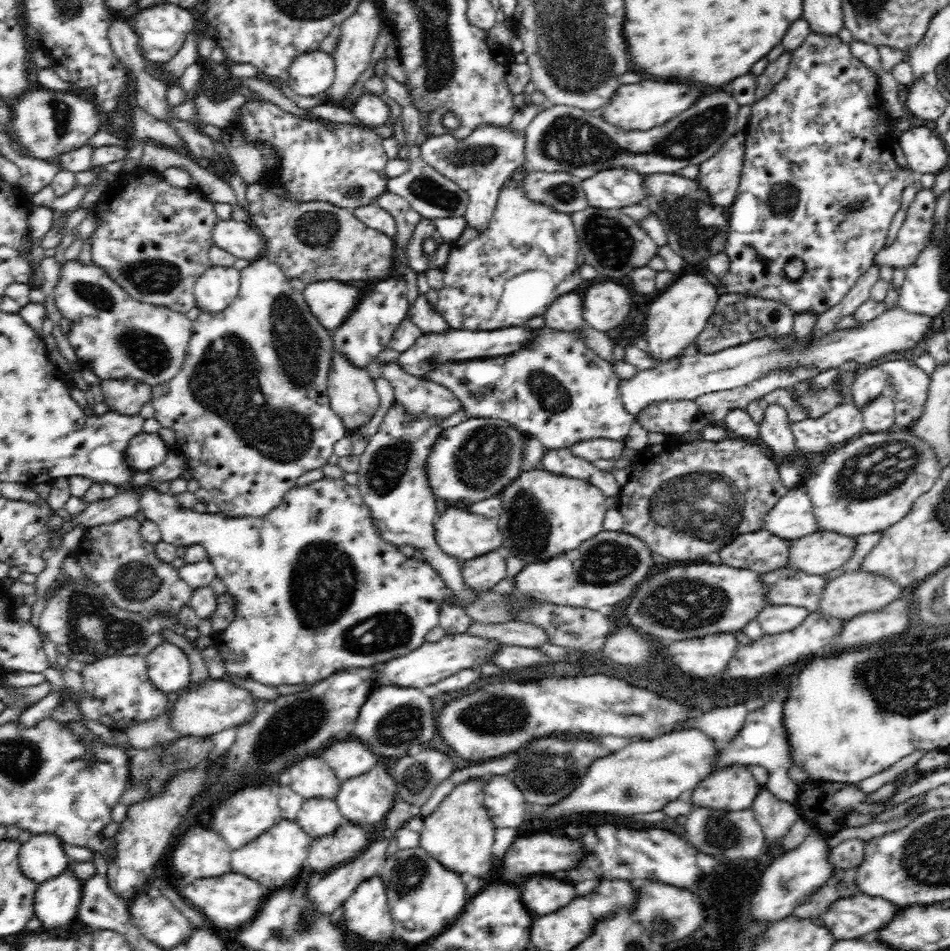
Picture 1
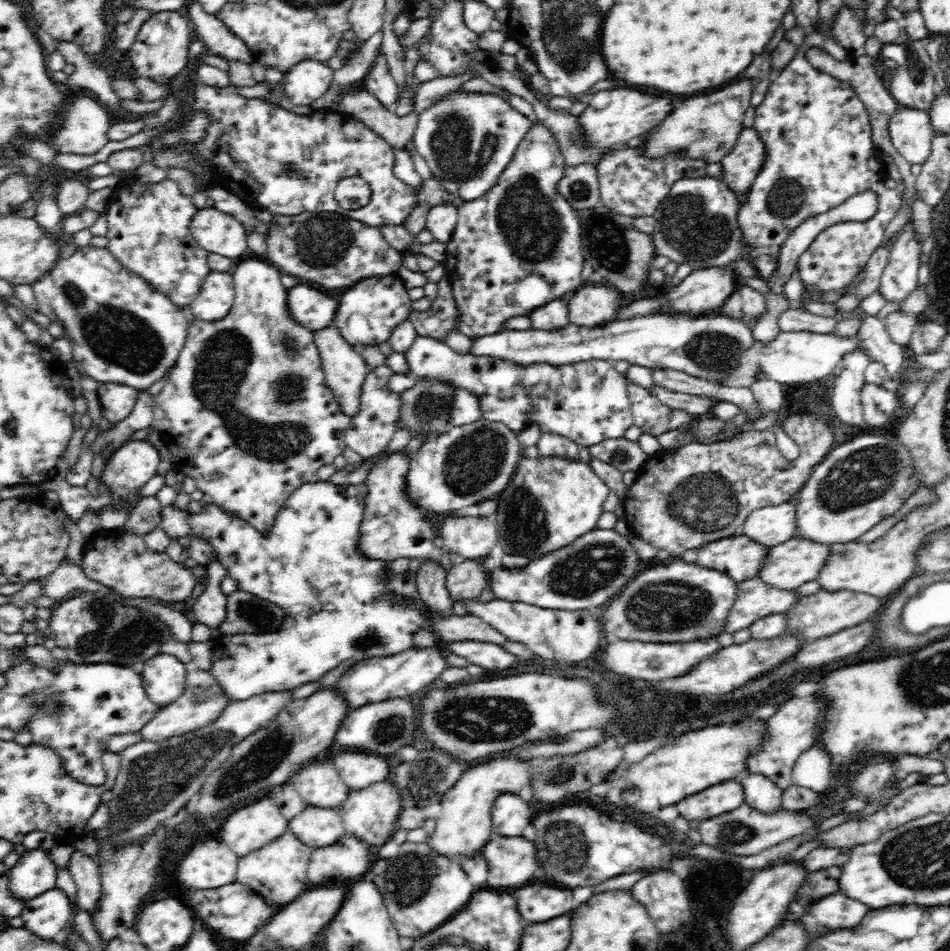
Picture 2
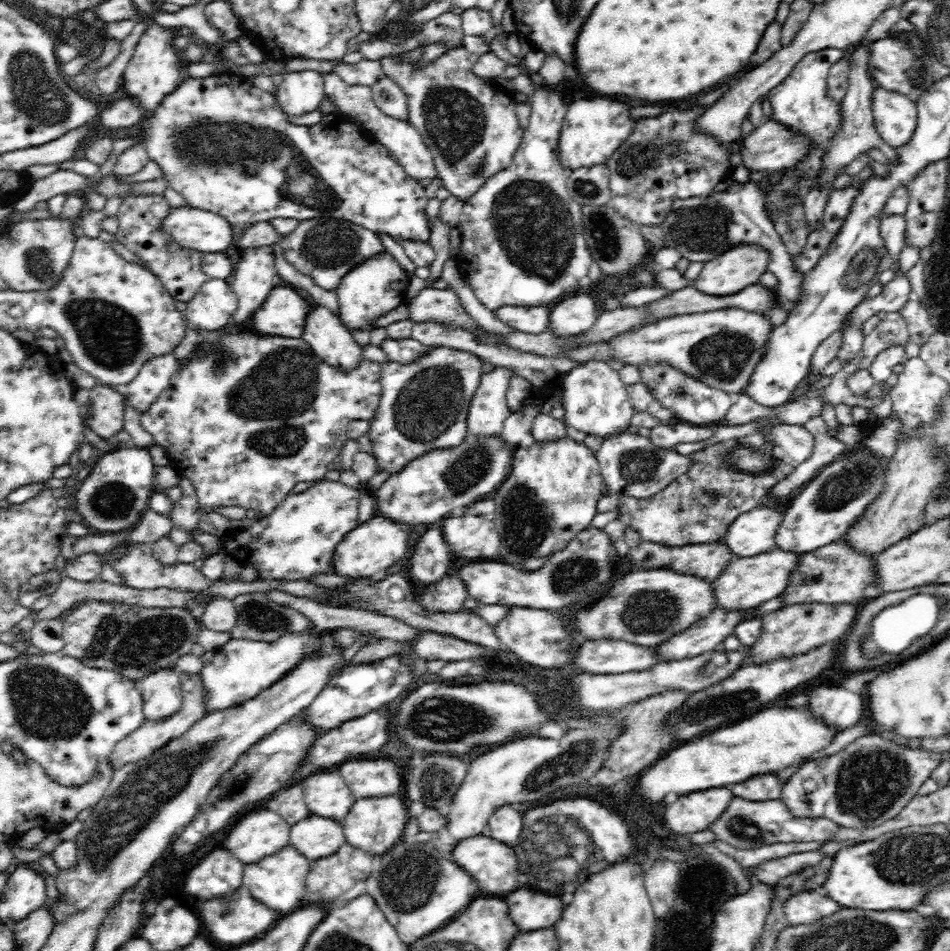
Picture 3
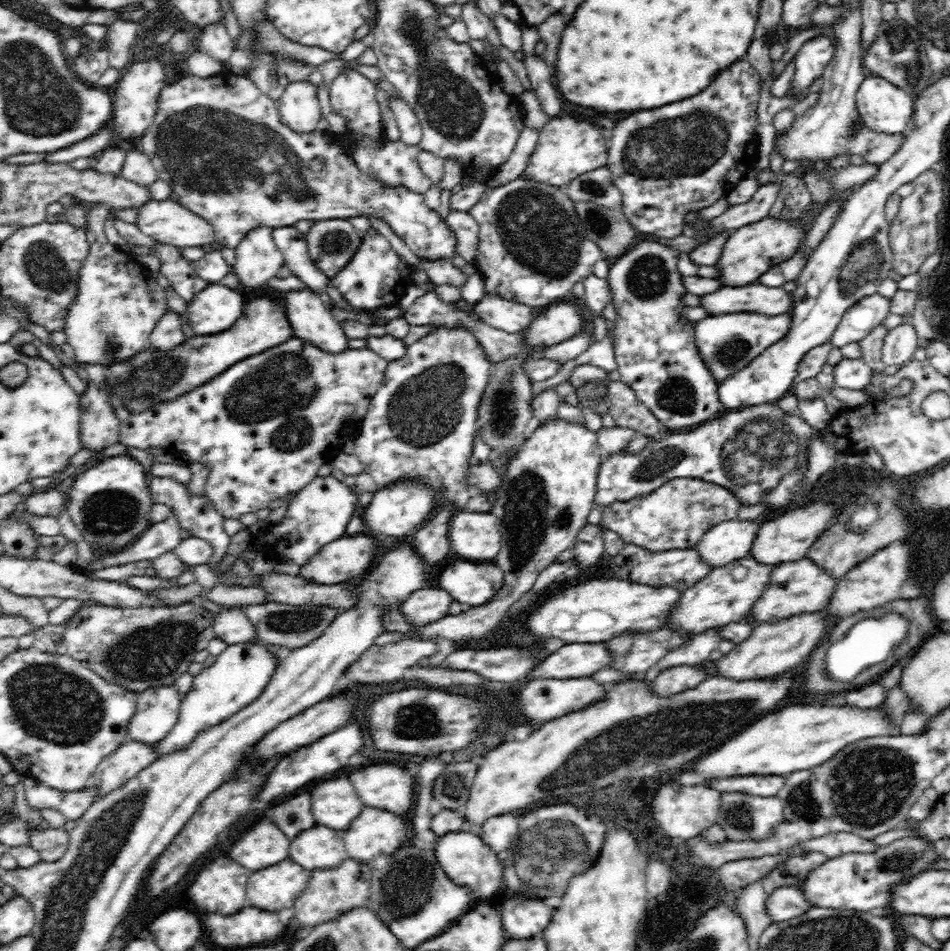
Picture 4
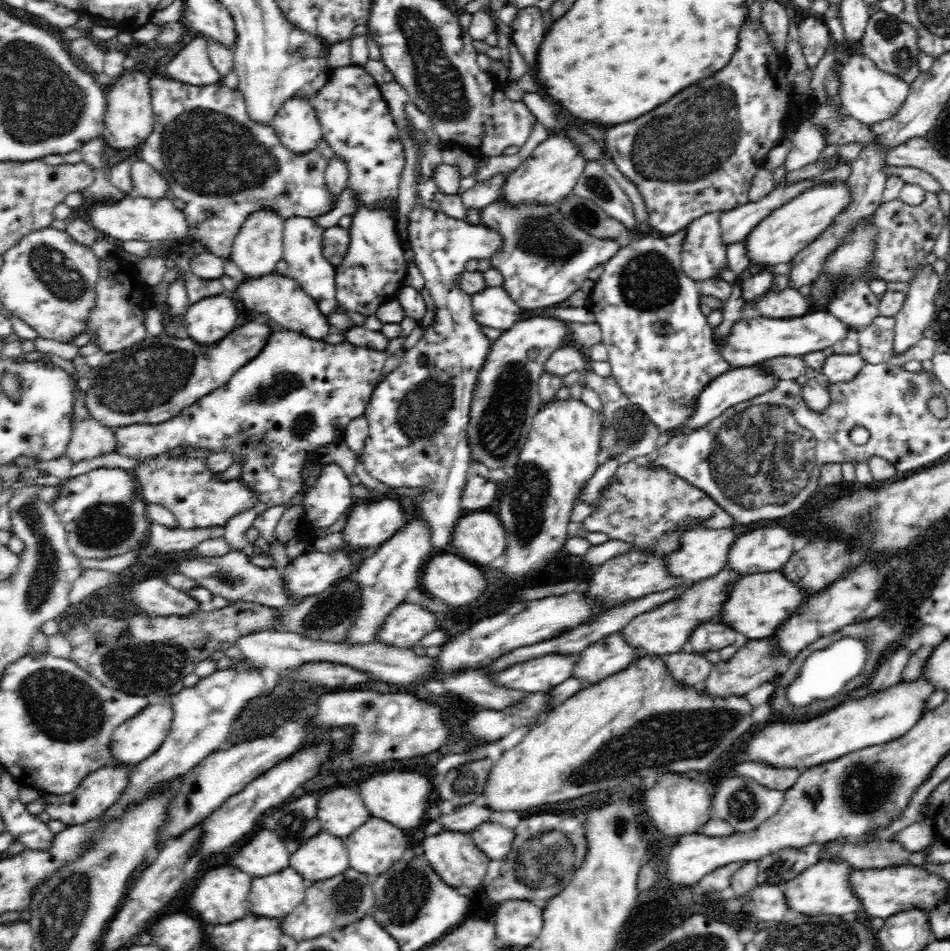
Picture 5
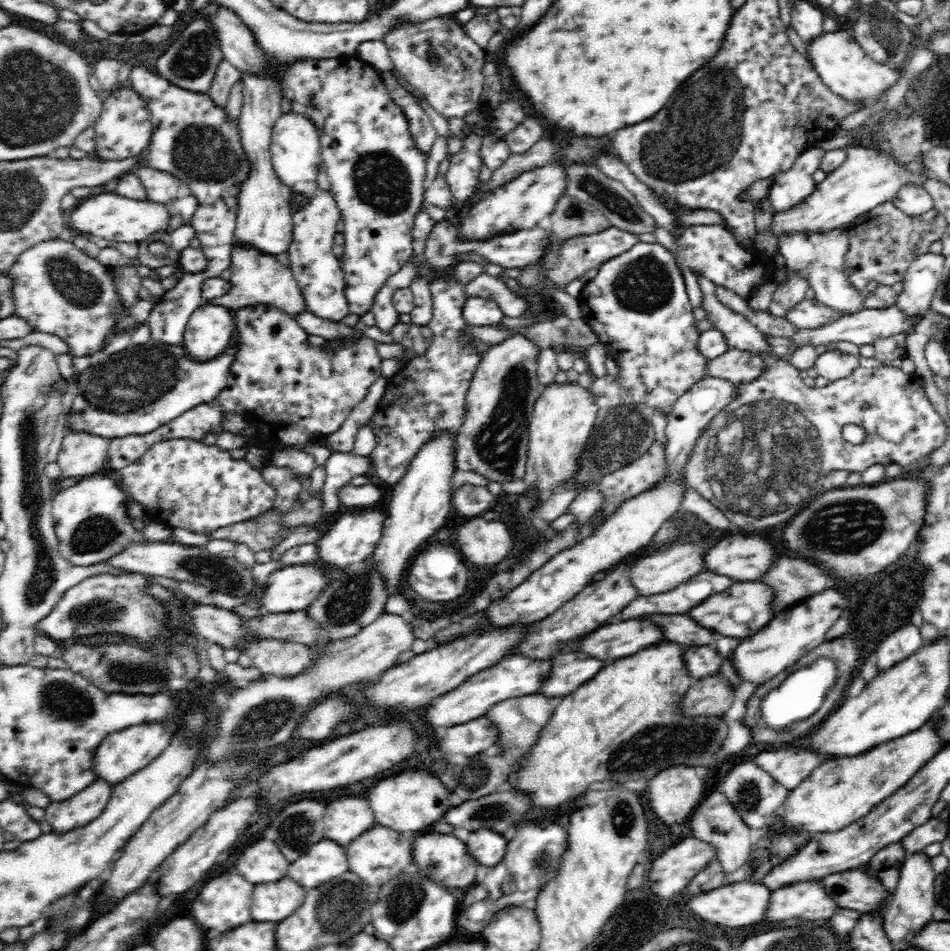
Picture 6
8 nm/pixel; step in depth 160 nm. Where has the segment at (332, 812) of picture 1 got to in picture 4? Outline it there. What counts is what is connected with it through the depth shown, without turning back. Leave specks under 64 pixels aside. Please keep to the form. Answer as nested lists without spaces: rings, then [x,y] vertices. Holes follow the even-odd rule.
[[[316,825],[297,834],[290,843],[289,858],[312,872],[339,867],[348,859],[348,853],[341,832]]]

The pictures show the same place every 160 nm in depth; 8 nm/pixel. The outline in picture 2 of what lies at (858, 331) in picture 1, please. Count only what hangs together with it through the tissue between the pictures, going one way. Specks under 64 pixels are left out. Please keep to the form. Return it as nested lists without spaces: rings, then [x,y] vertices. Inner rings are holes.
[[[810,331],[800,332],[781,332],[772,342],[760,343],[756,341],[751,349],[745,350],[741,354],[739,367],[729,374],[729,377],[723,382],[728,387],[749,387],[756,374],[765,372],[770,380],[775,380],[781,386],[789,386],[812,380],[820,380],[836,366],[840,366],[842,356],[854,348],[860,348],[860,343],[856,336],[838,337],[838,335],[818,334]]]

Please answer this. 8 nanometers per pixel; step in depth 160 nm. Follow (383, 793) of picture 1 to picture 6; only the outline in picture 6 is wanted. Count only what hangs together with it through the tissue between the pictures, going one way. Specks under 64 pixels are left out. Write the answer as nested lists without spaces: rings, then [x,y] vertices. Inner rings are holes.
[[[374,825],[345,846],[349,870],[375,889],[379,889],[383,884],[406,871],[406,867],[412,861],[410,851],[410,843],[402,837],[401,833],[380,825]]]

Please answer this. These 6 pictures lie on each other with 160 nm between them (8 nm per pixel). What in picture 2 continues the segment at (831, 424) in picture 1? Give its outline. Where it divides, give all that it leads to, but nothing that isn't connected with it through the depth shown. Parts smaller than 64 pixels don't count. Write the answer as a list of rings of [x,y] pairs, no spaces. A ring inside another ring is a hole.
[[[862,348],[846,352],[840,360],[842,372],[835,377],[832,408],[835,418],[848,424],[865,428],[865,414],[860,400],[860,392],[865,382],[865,370],[870,362]]]

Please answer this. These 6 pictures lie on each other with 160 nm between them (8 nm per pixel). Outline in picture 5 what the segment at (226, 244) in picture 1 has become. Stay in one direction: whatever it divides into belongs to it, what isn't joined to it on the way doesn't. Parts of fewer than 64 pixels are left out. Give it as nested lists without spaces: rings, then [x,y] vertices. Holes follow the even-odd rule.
[[[132,195],[123,196],[120,200],[102,200],[95,204],[87,215],[92,226],[103,238],[116,243],[128,240],[142,240],[151,244],[165,240],[177,241],[189,236],[190,233],[185,214],[168,198],[151,199]]]

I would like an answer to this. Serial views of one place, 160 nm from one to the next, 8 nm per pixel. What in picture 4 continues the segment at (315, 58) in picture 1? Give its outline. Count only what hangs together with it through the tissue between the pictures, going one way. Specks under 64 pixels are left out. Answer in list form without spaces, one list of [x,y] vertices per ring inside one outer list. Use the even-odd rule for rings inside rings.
[[[291,82],[277,101],[277,108],[280,123],[300,134],[314,131],[322,113],[316,85],[310,82]]]

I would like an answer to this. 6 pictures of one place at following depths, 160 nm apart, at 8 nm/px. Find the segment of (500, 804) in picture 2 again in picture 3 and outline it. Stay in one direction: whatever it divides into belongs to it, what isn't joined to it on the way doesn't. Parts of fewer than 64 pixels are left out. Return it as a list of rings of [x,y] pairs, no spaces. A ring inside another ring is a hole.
[[[509,806],[498,807],[490,816],[486,834],[501,843],[512,843],[522,832],[522,813]]]

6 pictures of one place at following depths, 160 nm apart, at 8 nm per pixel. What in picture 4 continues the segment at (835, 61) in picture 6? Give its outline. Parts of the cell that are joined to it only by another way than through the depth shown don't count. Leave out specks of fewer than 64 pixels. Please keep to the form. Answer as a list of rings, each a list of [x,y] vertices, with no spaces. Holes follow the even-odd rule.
[[[869,72],[864,73],[855,104],[868,128],[886,134],[907,131],[910,116],[915,111],[906,91]]]

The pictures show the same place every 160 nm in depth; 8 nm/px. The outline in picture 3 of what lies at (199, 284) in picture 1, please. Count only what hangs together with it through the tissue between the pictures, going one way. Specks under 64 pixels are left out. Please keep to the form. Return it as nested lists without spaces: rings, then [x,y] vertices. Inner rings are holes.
[[[209,279],[187,302],[184,317],[194,330],[217,331],[233,318],[238,299],[232,287],[224,279]]]

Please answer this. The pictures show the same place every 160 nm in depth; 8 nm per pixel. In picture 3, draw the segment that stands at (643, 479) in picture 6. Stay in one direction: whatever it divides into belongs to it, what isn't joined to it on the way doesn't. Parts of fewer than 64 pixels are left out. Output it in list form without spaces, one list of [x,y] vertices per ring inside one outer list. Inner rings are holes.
[[[734,440],[714,444],[701,452],[696,452],[696,464],[688,474],[682,474],[664,490],[657,492],[652,498],[631,498],[619,496],[618,521],[636,531],[645,541],[662,546],[686,546],[698,543],[711,543],[721,539],[728,526],[746,512],[759,509],[766,500],[766,492],[789,476],[795,469],[781,455],[780,464],[772,474],[751,476],[745,472],[729,470],[727,453],[737,446]]]

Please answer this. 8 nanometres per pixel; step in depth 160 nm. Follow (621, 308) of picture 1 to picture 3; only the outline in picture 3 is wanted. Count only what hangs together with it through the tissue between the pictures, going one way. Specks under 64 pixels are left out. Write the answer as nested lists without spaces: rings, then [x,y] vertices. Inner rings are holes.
[[[595,291],[560,301],[550,309],[547,330],[557,337],[578,335],[588,330],[601,314]]]

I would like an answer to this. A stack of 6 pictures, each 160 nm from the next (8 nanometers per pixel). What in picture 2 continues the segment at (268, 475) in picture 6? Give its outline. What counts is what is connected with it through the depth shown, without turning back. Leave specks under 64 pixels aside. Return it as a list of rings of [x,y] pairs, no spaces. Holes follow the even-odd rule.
[[[264,258],[240,259],[236,262],[236,270],[232,272],[232,282],[235,290],[235,299],[230,312],[216,322],[204,322],[198,319],[191,321],[188,336],[180,354],[175,362],[170,378],[160,393],[155,396],[153,421],[151,428],[157,430],[163,437],[164,446],[172,454],[175,468],[184,473],[186,477],[192,477],[196,481],[198,491],[208,494],[215,505],[227,511],[236,512],[240,519],[247,521],[262,535],[270,532],[271,526],[282,509],[284,502],[290,497],[290,493],[304,484],[311,483],[317,471],[323,466],[332,465],[338,456],[342,456],[347,448],[356,455],[368,459],[376,457],[386,448],[393,438],[394,424],[400,416],[400,399],[398,393],[390,389],[390,376],[393,370],[386,364],[372,368],[368,366],[368,374],[364,378],[364,384],[360,388],[360,408],[356,416],[348,417],[342,412],[332,389],[326,384],[325,374],[321,365],[320,355],[316,343],[312,338],[312,331],[290,319],[286,311],[286,288],[282,286],[280,277],[282,272]]]

